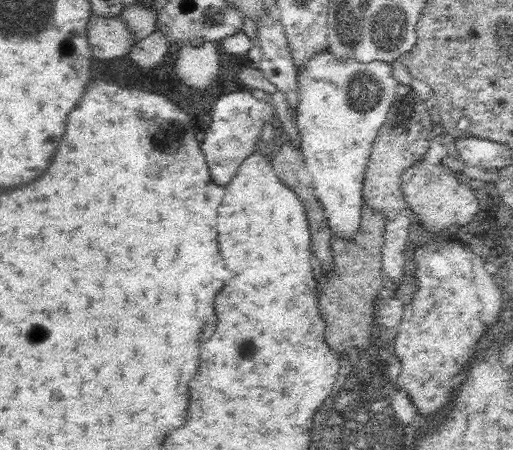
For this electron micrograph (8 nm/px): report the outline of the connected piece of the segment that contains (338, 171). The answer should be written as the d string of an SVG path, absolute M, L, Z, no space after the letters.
M322 50L310 62L298 69L300 101L294 110L294 118L300 130L301 150L306 169L313 177L313 192L319 199L332 236L353 238L359 230L362 206L362 186L374 140L386 121L390 106L395 100L398 83L391 74L392 64L376 60L363 63L348 58L339 60L330 50Z

